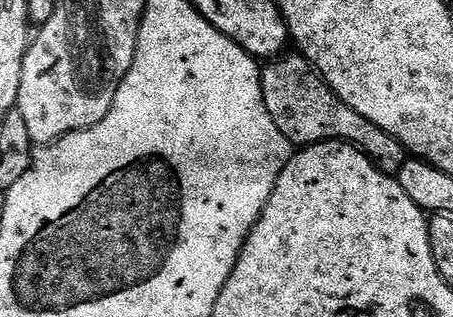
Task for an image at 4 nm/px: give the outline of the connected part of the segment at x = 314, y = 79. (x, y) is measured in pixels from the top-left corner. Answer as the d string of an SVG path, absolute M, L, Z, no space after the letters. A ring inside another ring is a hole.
M301 55L283 56L269 62L262 69L262 90L268 115L289 139L291 146L305 147L319 145L325 141L343 141L346 145L359 149L384 175L397 177L400 167L408 159L402 145L392 135L388 135L376 123L364 119L348 103L338 98L327 85L317 69Z

